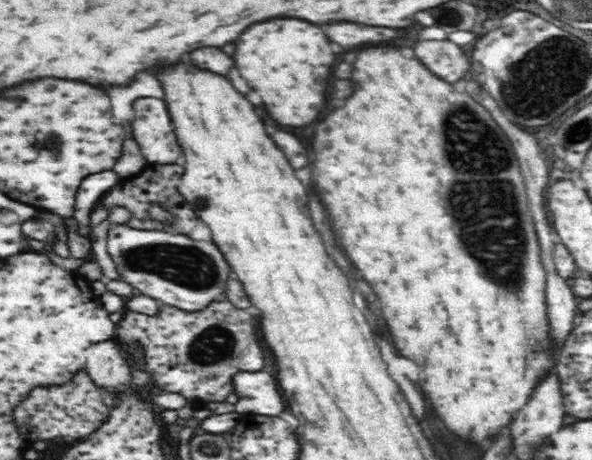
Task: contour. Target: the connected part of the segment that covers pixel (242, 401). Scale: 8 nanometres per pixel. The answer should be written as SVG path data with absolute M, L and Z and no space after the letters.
M242 371L232 377L236 385L236 411L238 413L258 413L258 415L278 415L286 409L284 399L276 387L272 375L256 371Z

